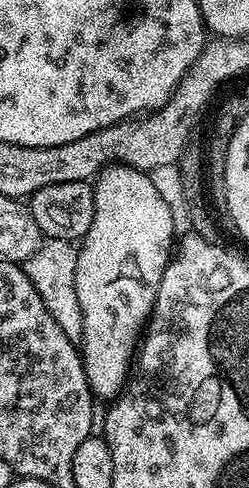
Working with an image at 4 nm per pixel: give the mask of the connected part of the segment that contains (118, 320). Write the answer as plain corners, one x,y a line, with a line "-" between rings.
122,163
108,165
107,168
101,170
98,177
94,178
93,188
95,190
93,195
93,223
78,246
76,265
77,300
80,303
81,319
83,320
81,352
83,354
85,375
92,394
96,398
107,397
106,399
114,399
123,392
129,378
132,376
133,358
136,356
137,346
141,340
141,334
146,326
147,319
151,316
153,303
157,299
157,287
161,287
161,275
173,256
173,246
176,244
177,234
173,227
173,211
169,211
169,203
165,203
165,199
161,199
161,194
157,191
157,187
153,187
153,179
150,172
134,169

